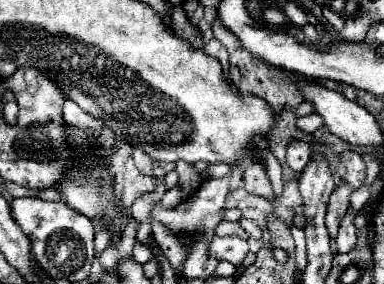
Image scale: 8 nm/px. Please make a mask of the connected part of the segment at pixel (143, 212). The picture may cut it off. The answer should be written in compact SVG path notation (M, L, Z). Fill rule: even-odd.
M161 183L153 193L147 193L133 203L129 213L137 221L135 237L139 243L149 243L149 239L151 239L151 209L155 207L155 201L159 201L165 195L165 191L167 191L167 185Z

